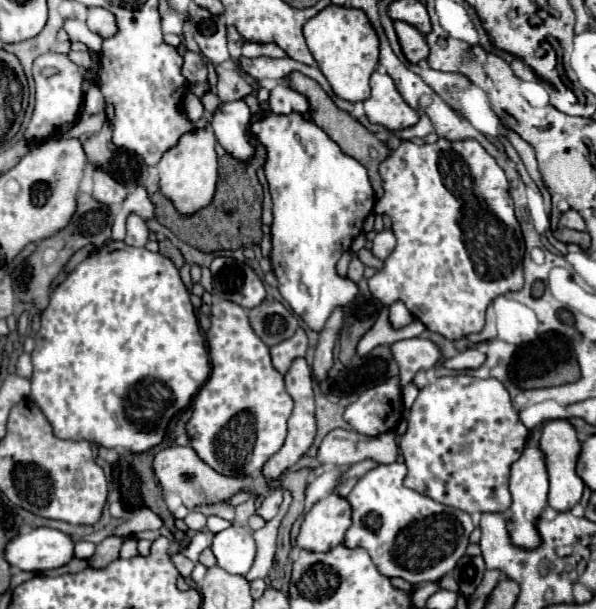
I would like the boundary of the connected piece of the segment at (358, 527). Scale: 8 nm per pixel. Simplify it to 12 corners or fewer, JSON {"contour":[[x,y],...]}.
{"contour":[[378,465],[346,495],[342,545],[388,579],[438,581],[466,553],[468,513]]}

